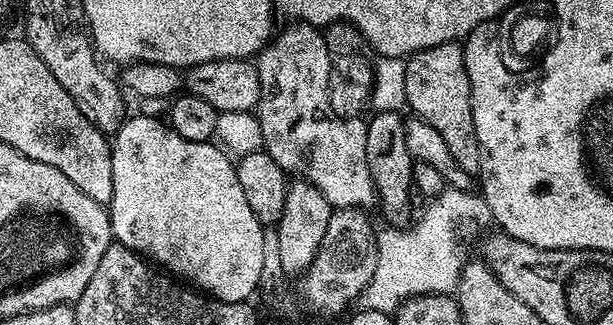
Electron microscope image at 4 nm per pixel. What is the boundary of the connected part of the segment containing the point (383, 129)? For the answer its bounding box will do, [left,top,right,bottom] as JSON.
[366,112,414,228]

